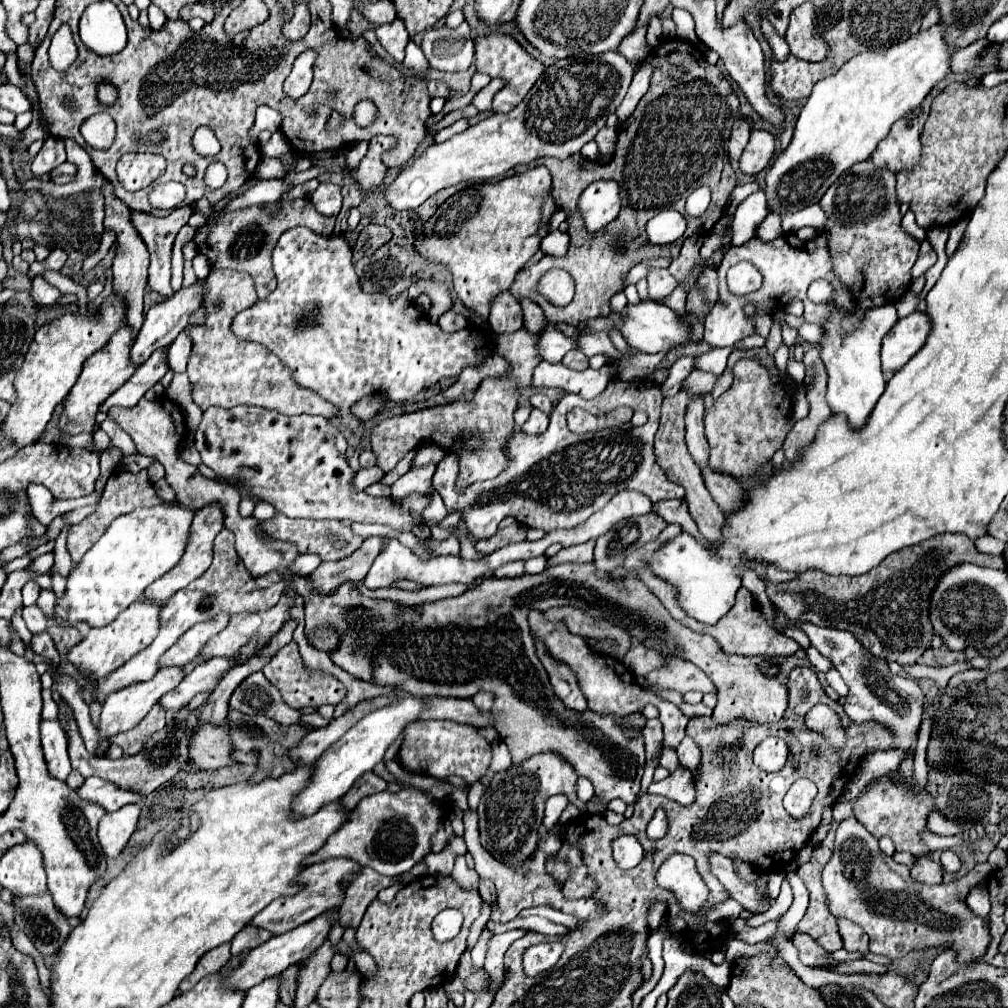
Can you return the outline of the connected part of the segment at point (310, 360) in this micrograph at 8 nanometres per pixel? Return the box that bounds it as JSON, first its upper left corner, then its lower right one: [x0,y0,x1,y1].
[231,228,491,436]

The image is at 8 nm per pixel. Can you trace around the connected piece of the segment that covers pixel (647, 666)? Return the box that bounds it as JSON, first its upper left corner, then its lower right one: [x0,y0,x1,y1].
[623,644,663,674]

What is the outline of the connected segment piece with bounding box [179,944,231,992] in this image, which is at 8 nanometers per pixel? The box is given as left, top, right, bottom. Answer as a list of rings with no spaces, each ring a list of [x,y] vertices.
[[[221,944],[221,946],[213,948],[213,950],[209,950],[209,952],[207,952],[199,962],[197,962],[197,970],[181,982],[179,990],[181,990],[181,992],[191,990],[191,988],[193,988],[193,986],[203,978],[203,976],[209,976],[209,974],[219,972],[219,970],[227,964],[229,958],[231,958],[229,944]]]

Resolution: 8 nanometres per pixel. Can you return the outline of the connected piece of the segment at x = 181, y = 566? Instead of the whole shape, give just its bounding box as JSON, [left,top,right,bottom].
[145,502,225,602]

